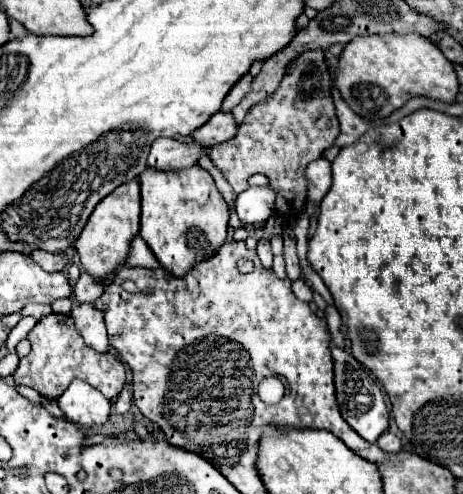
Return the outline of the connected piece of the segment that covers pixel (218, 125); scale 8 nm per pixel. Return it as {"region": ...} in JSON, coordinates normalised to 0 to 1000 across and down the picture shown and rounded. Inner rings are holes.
{"region":[[[464,229],[443,253],[413,269],[413,281],[438,298],[460,298],[469,289],[495,285],[512,269],[512,249],[499,229]]]}

